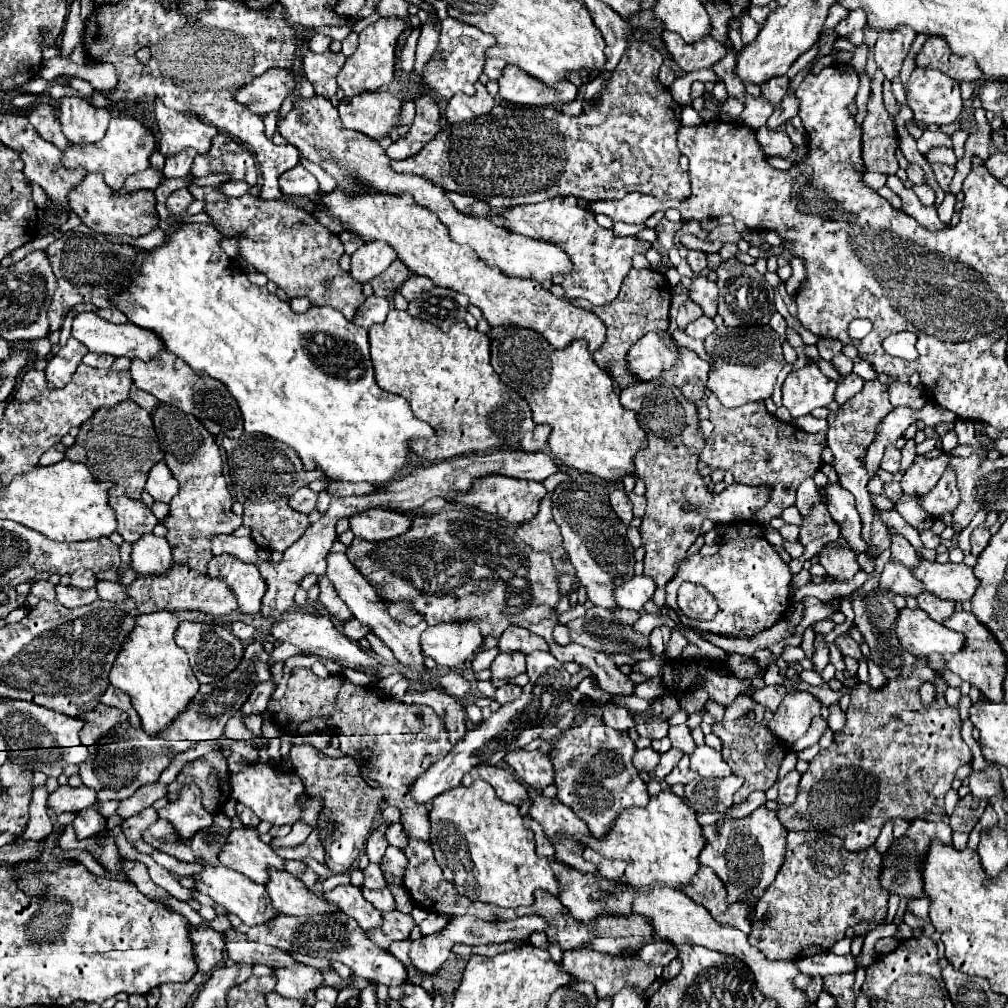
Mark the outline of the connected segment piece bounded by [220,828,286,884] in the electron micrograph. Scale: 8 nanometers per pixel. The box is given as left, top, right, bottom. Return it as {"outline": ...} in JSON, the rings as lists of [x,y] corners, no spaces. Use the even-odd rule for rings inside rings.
{"outline":[[[254,828],[232,830],[226,848],[222,848],[220,862],[226,868],[248,876],[256,884],[266,884],[270,880],[270,868],[284,870],[286,864],[286,860],[280,858],[270,844],[258,838]]]}

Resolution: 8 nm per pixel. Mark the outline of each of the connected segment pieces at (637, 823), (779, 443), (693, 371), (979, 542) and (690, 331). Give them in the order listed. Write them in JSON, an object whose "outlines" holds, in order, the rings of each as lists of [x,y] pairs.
{"outlines":[[[[660,792],[652,796],[646,808],[630,808],[618,816],[612,832],[602,838],[586,838],[586,846],[598,850],[606,858],[626,860],[626,878],[642,894],[650,894],[652,884],[670,886],[684,892],[700,870],[700,852],[706,846],[696,812],[676,794]]],[[[710,394],[706,398],[706,406],[710,410],[710,422],[714,424],[712,434],[706,438],[706,446],[700,454],[700,460],[710,464],[710,468],[732,470],[734,482],[758,486],[770,484],[774,486],[774,498],[770,498],[770,506],[758,514],[758,522],[768,526],[774,516],[780,516],[784,508],[794,504],[796,488],[800,482],[810,478],[820,466],[820,452],[826,446],[826,434],[808,434],[796,424],[786,424],[776,416],[768,414],[764,402],[750,402],[740,408],[726,408]]],[[[680,348],[680,360],[674,370],[668,372],[670,382],[680,388],[680,392],[692,400],[700,402],[706,396],[706,380],[708,380],[710,364],[700,360],[694,352]]],[[[980,524],[978,528],[974,528],[974,532],[972,532],[972,536],[970,536],[970,542],[972,542],[972,554],[978,556],[978,554],[988,546],[988,542],[990,542],[990,532],[988,532],[988,528],[986,528],[984,524]]],[[[700,316],[690,326],[686,326],[686,334],[692,336],[692,338],[700,338],[700,340],[706,340],[706,336],[710,336],[714,330],[716,330],[714,322],[706,316]]]]}

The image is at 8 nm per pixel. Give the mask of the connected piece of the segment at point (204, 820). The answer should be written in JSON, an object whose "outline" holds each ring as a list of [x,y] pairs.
{"outline":[[[186,784],[178,802],[168,804],[166,808],[158,810],[158,814],[172,824],[180,842],[186,846],[190,846],[190,840],[198,830],[210,828],[214,824],[214,814],[204,810],[200,790],[194,784]]]}

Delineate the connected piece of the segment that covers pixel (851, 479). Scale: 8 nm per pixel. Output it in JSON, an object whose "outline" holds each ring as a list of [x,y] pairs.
{"outline":[[[870,380],[866,382],[864,390],[860,394],[856,394],[854,398],[850,398],[846,404],[842,404],[836,412],[830,412],[828,416],[828,446],[834,452],[834,470],[838,474],[840,484],[850,490],[856,498],[856,508],[858,514],[862,518],[862,538],[868,544],[868,550],[872,550],[872,520],[874,520],[874,504],[870,500],[870,492],[866,490],[866,482],[868,482],[868,470],[864,464],[866,458],[866,450],[874,440],[876,434],[876,426],[878,422],[892,410],[894,406],[888,400],[888,390],[882,382],[878,380]]]}

